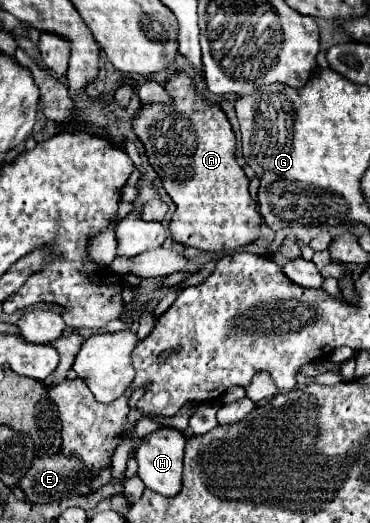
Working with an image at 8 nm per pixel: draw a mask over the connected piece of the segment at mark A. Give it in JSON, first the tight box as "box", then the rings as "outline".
{"box":[133,72,263,252],"outline":[[[185,72],[169,78],[165,90],[173,96],[173,104],[143,106],[133,120],[133,130],[177,206],[169,224],[173,240],[205,252],[229,252],[255,242],[263,218],[249,196],[249,178],[235,160],[235,134],[225,112],[201,100]]]}

